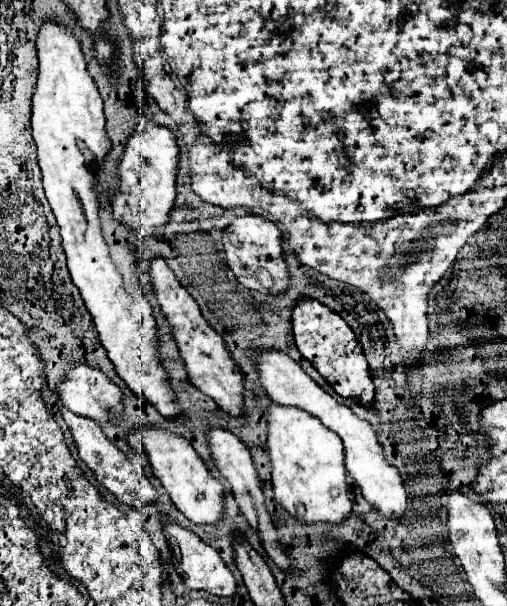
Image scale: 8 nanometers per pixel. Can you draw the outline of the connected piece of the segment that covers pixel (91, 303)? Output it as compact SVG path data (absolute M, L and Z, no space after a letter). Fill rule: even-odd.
M46 17L38 29L36 37L36 53L40 61L38 69L38 81L36 89L32 93L32 117L30 117L30 127L32 127L32 139L36 143L36 153L38 153L38 165L42 171L44 179L44 191L46 199L56 215L58 227L60 227L60 237L62 237L62 247L68 257L68 269L72 275L74 285L80 289L80 295L86 303L86 309L92 315L94 327L98 331L98 337L110 357L110 361L116 367L118 377L136 393L142 393L148 397L150 403L158 407L158 411L164 417L176 417L180 415L180 409L174 405L174 395L170 385L166 383L166 373L160 367L156 359L156 321L152 317L150 303L144 299L144 295L138 291L136 295L130 295L122 287L122 277L116 271L110 255L108 255L108 245L102 239L100 233L100 221L98 221L98 199L96 193L92 191L94 187L94 165L104 159L104 155L110 149L110 139L104 131L104 111L102 111L102 97L98 93L98 87L88 73L88 65L82 53L80 41L74 37L72 29L58 21L56 17Z

